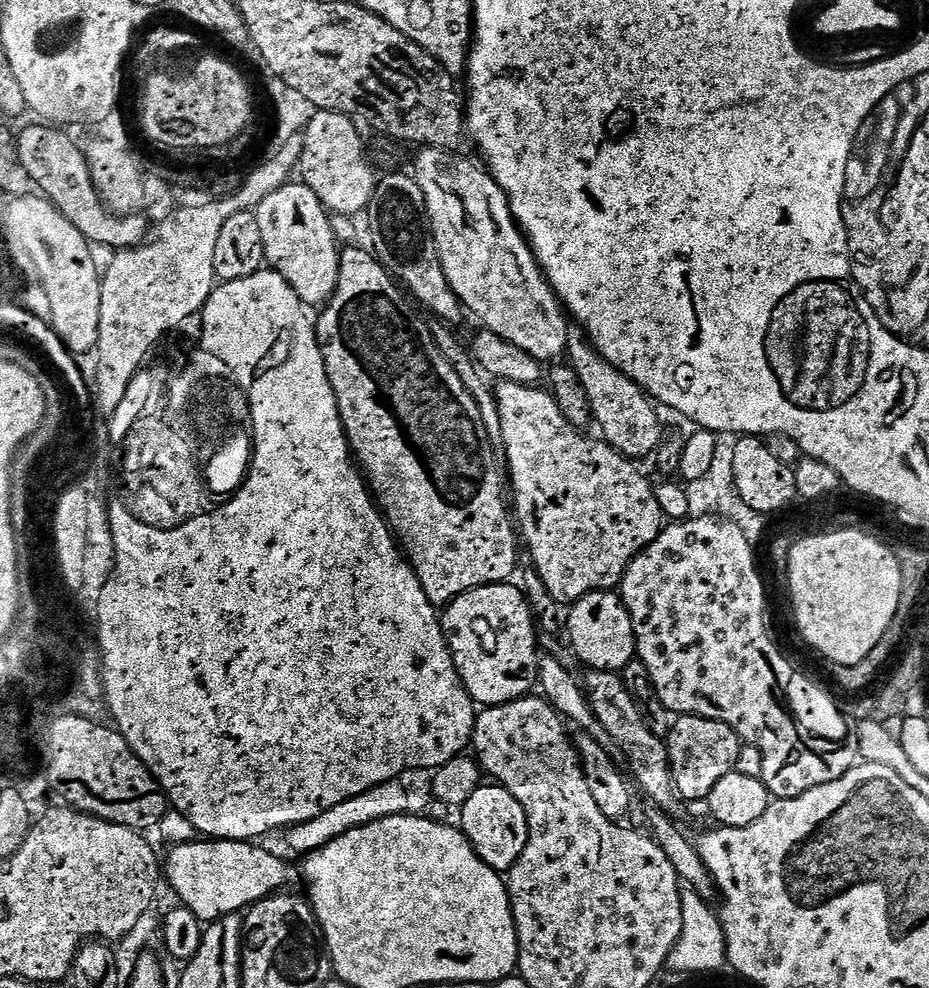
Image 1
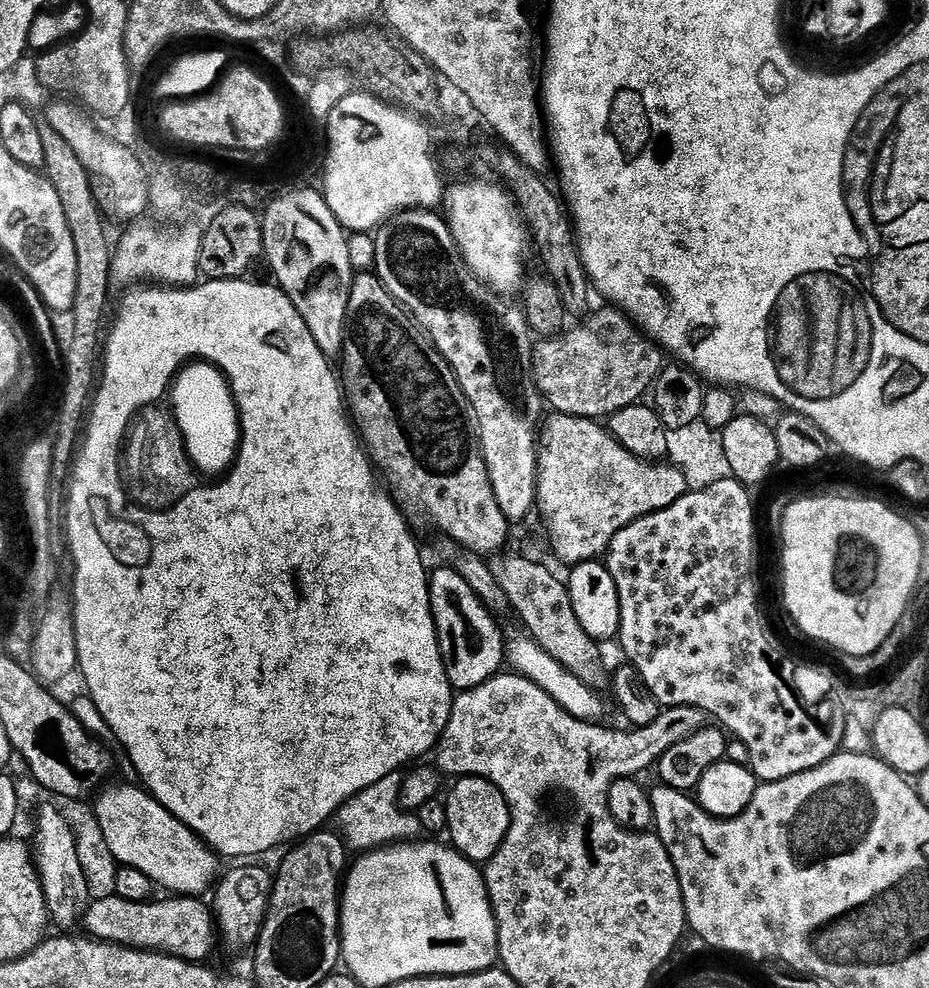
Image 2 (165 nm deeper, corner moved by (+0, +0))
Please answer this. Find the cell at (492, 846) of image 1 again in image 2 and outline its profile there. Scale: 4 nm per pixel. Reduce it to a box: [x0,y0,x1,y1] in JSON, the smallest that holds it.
[448,778,512,866]

